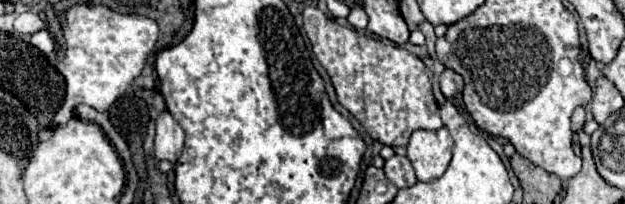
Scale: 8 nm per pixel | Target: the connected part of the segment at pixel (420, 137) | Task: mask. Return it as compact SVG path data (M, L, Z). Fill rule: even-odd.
M447 128L439 130L415 130L407 144L407 158L411 160L417 180L431 182L447 170L451 162L453 140Z

